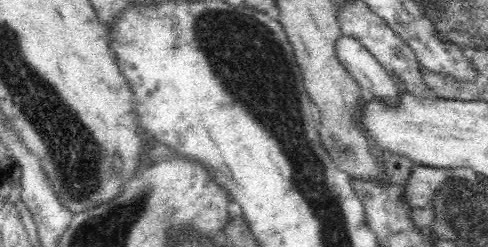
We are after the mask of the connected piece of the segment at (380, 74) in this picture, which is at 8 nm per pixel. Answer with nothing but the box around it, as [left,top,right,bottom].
[336,35,401,105]

